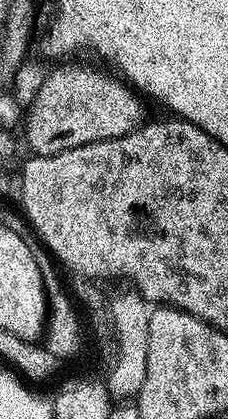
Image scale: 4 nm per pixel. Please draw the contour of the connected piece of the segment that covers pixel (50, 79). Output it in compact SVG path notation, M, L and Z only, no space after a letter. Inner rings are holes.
M59 67L51 71L43 79L43 84L35 91L31 99L31 107L26 108L25 122L22 124L23 139L31 150L32 156L44 159L60 155L66 151L77 149L81 145L89 145L106 139L119 139L131 131L138 131L143 119L144 100L130 86L122 82L114 83L95 71L86 71L83 67Z

